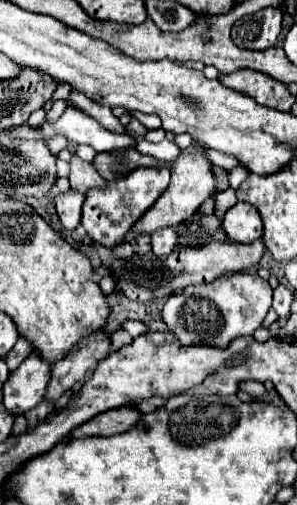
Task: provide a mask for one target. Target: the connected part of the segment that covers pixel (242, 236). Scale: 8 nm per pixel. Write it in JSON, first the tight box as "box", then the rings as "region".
{"box":[222,201,262,243],"region":[[[240,201],[226,211],[222,227],[236,243],[254,243],[262,235],[260,213],[256,211],[256,207]]]}

